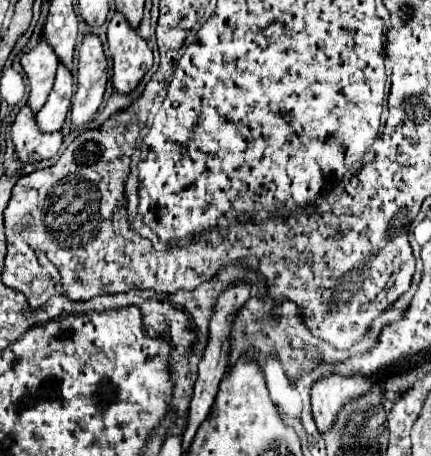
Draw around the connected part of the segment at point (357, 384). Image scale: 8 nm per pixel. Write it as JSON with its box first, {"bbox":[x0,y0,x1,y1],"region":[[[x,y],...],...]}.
{"bbox":[310,373,370,433],"region":[[[330,373],[320,377],[310,389],[312,413],[318,431],[326,433],[336,421],[340,407],[364,393],[366,389],[370,389],[370,381],[366,381],[364,375]]]}

